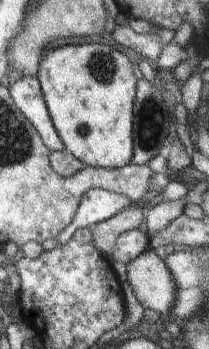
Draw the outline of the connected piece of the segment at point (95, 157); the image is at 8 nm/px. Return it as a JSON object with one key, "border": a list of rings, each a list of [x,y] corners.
{"border":[[[105,44],[64,45],[44,51],[36,77],[66,150],[95,168],[121,168],[130,164],[137,79],[126,54]]]}

